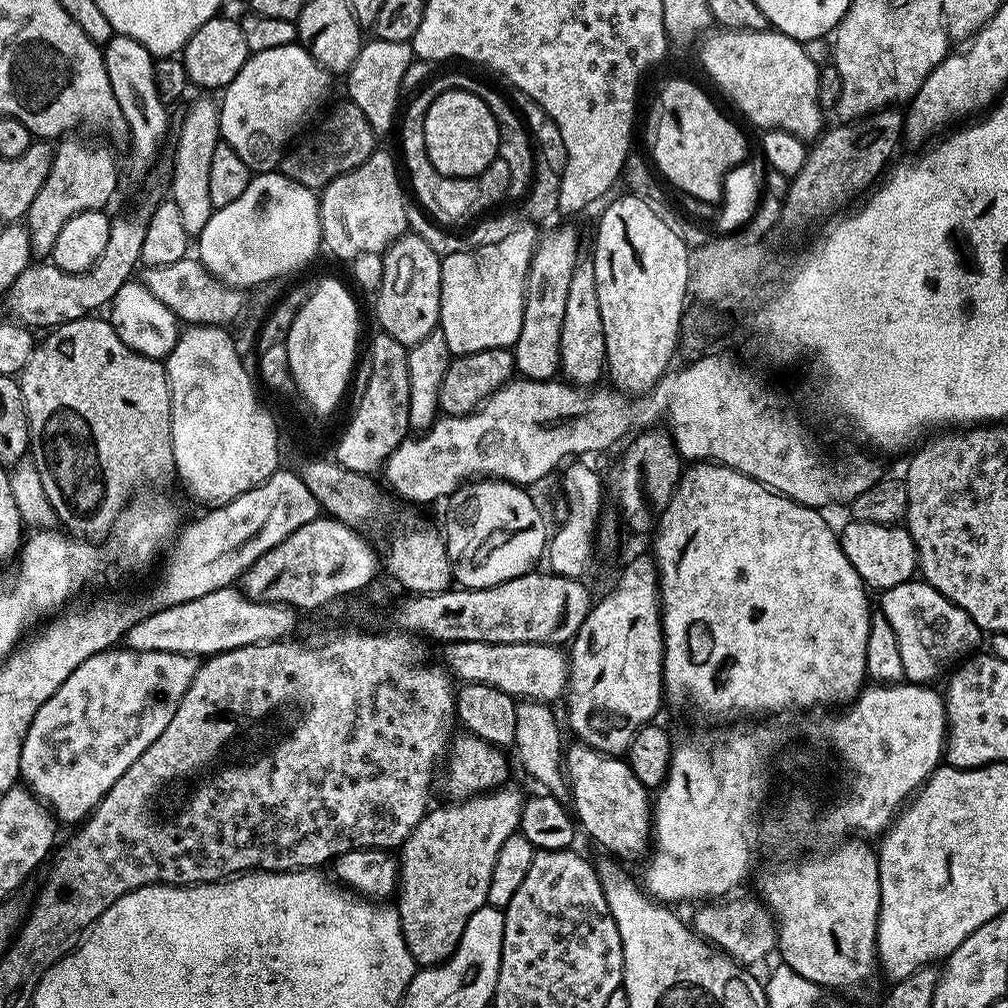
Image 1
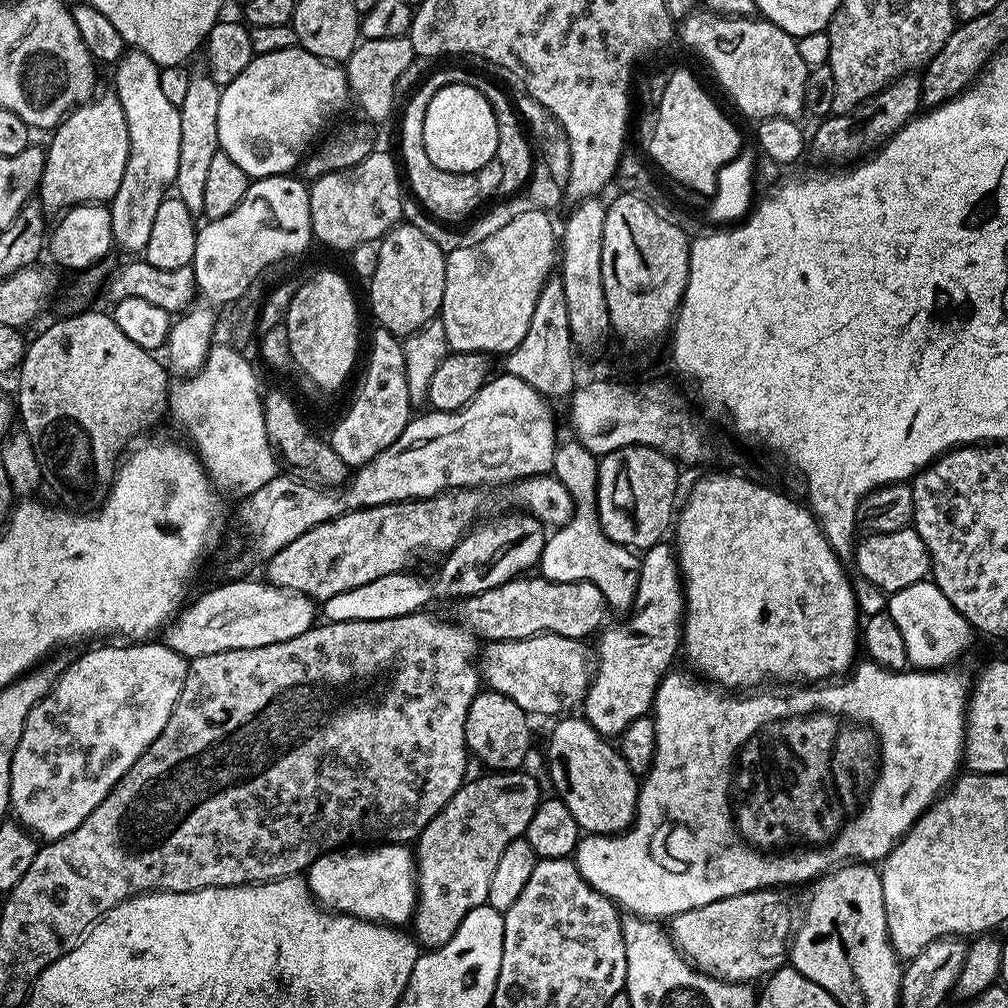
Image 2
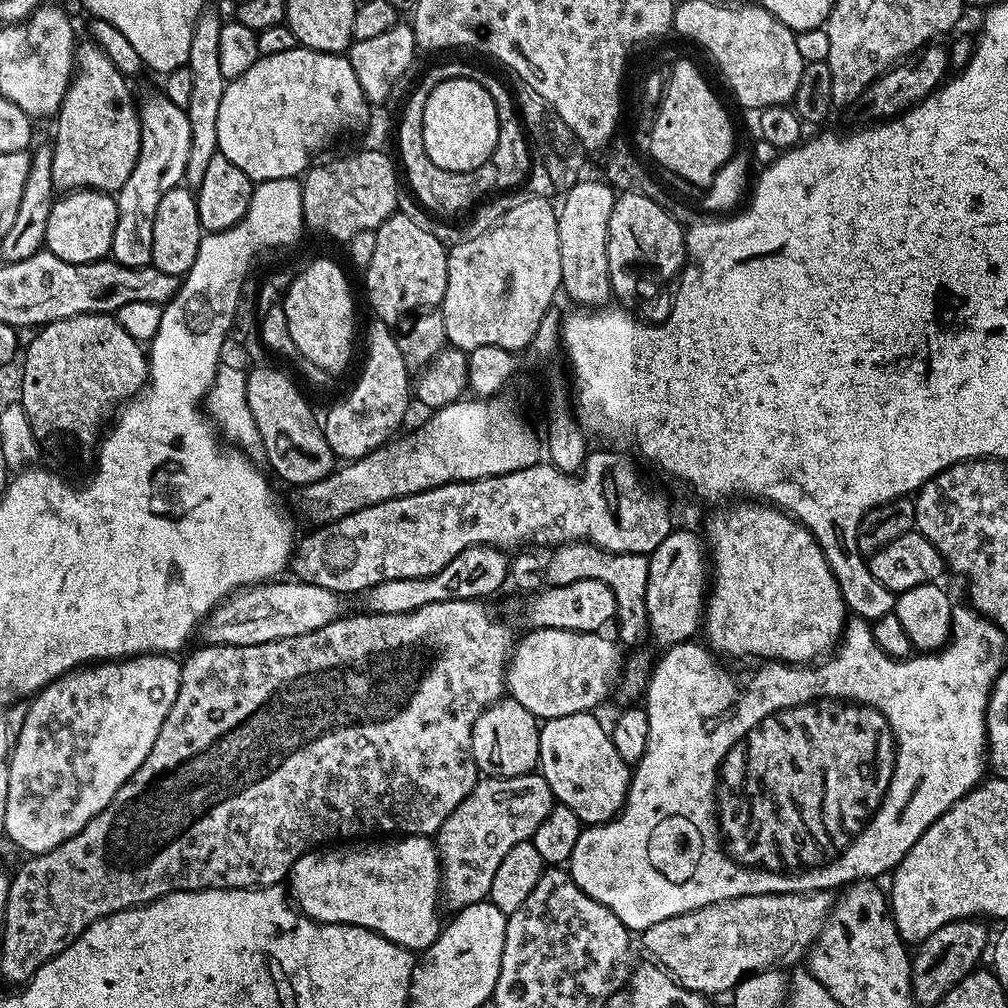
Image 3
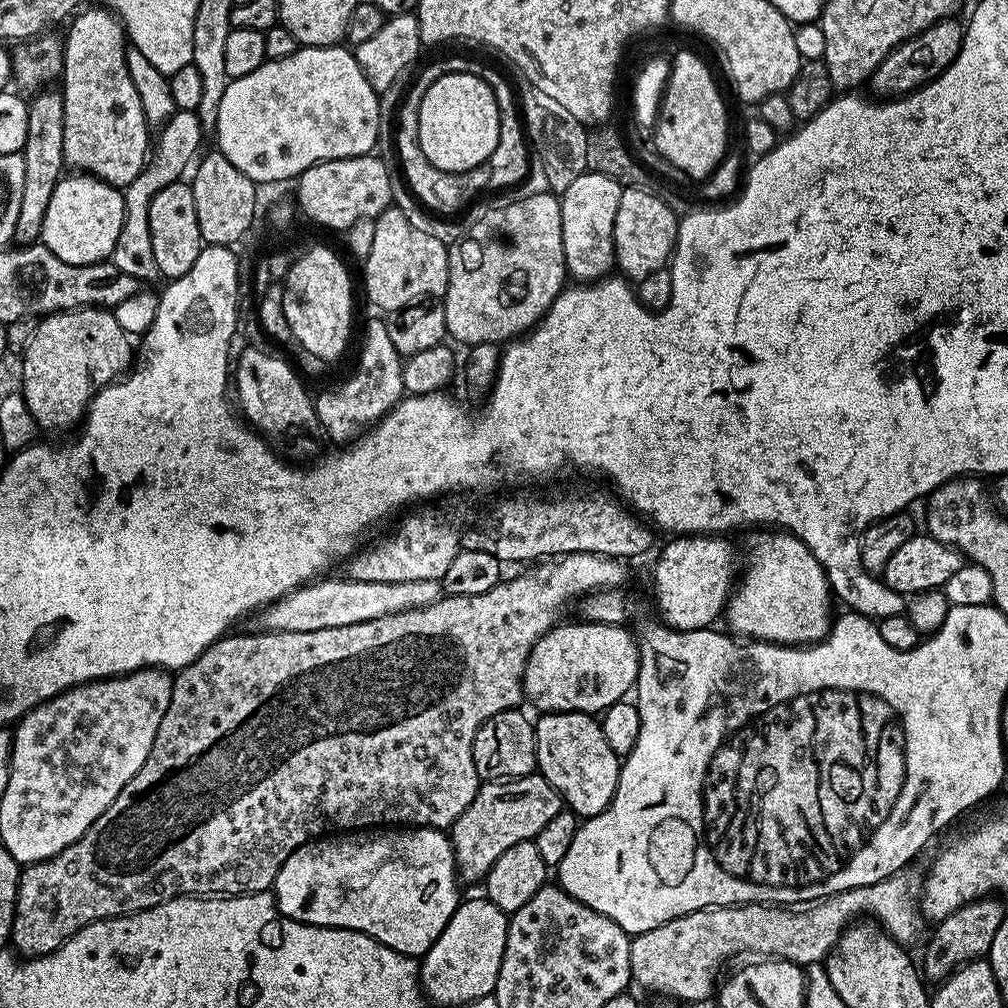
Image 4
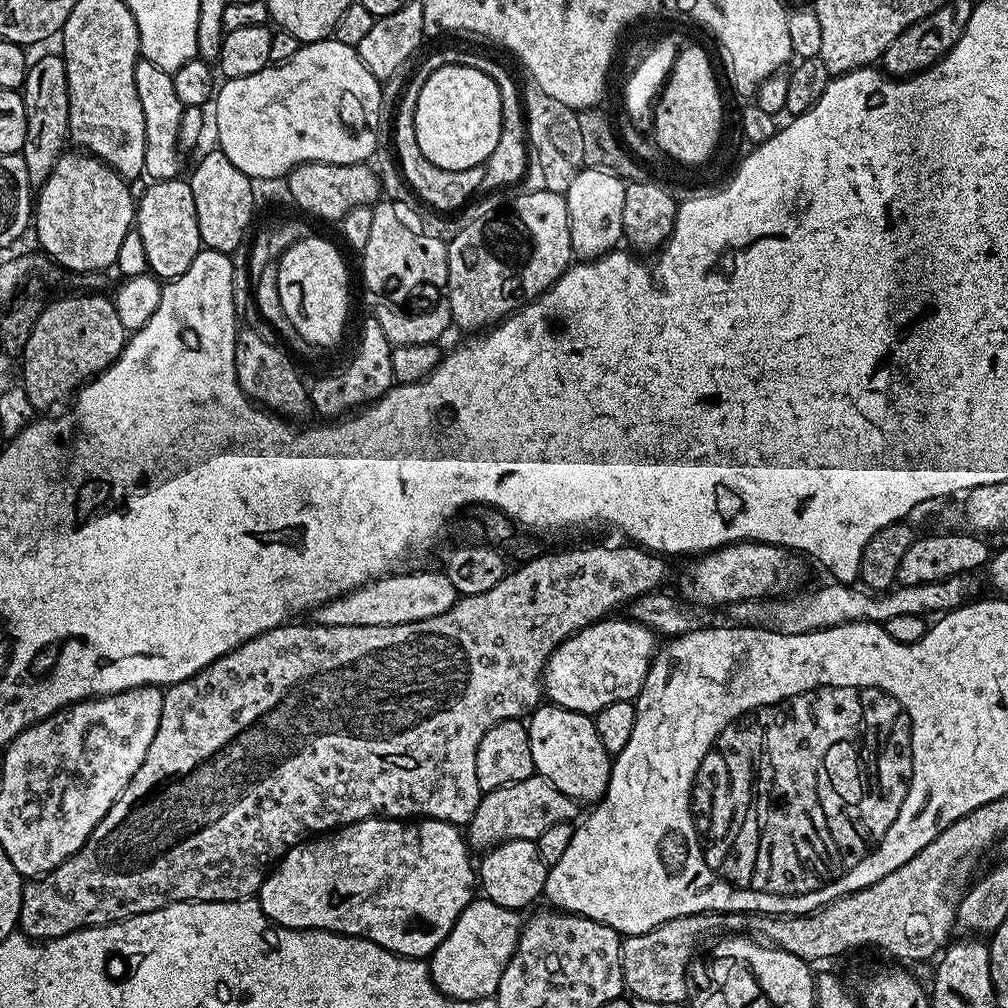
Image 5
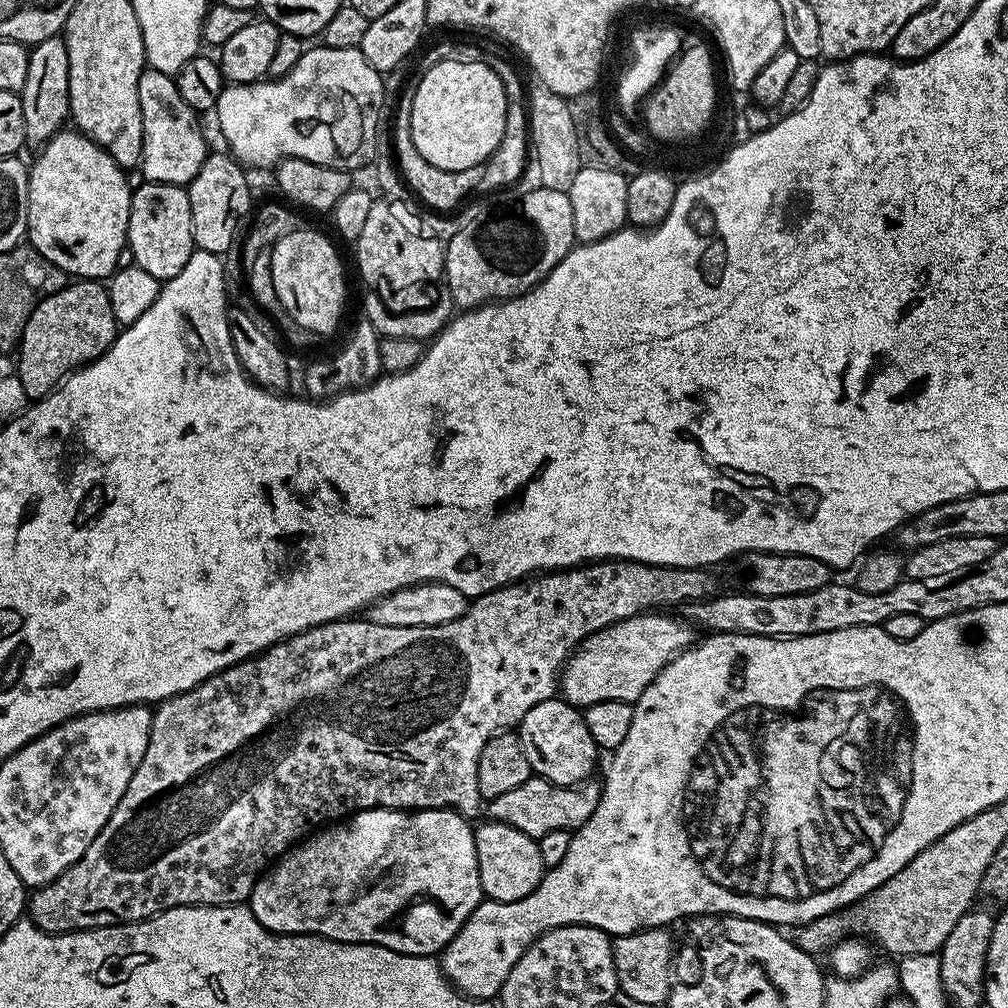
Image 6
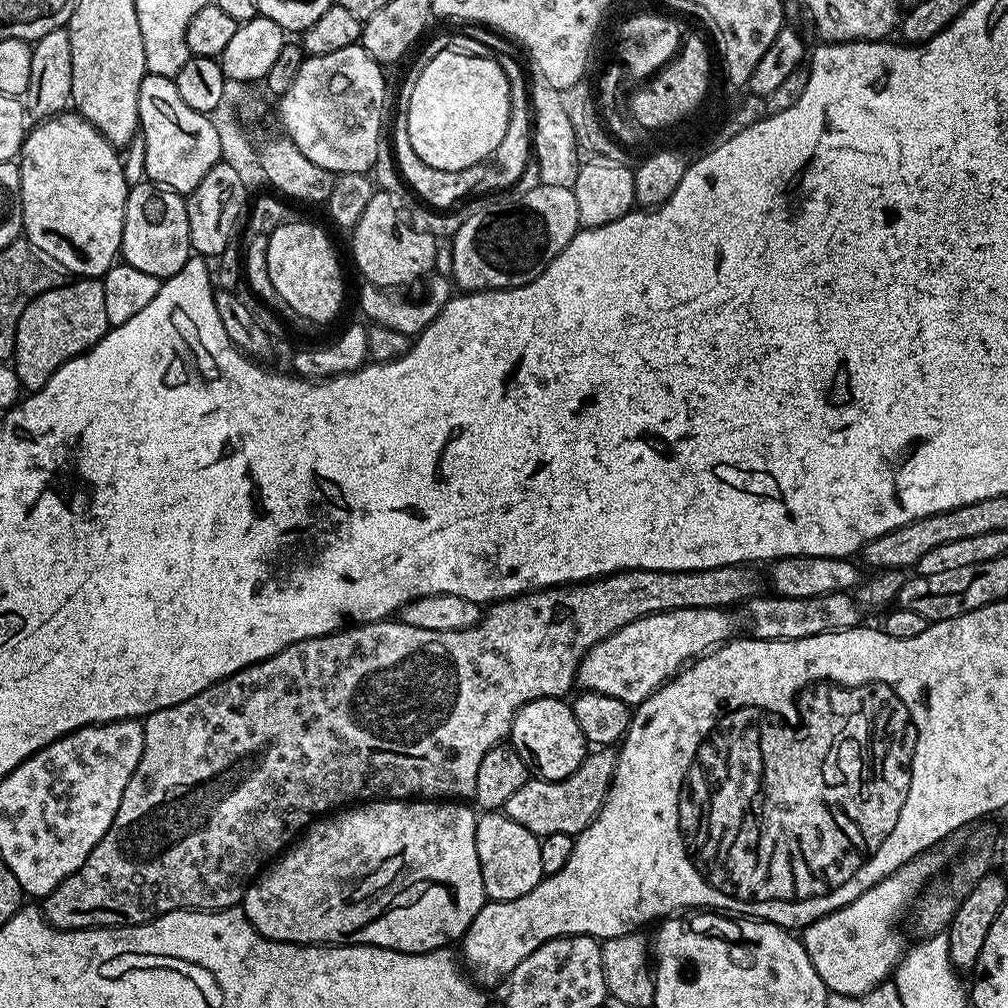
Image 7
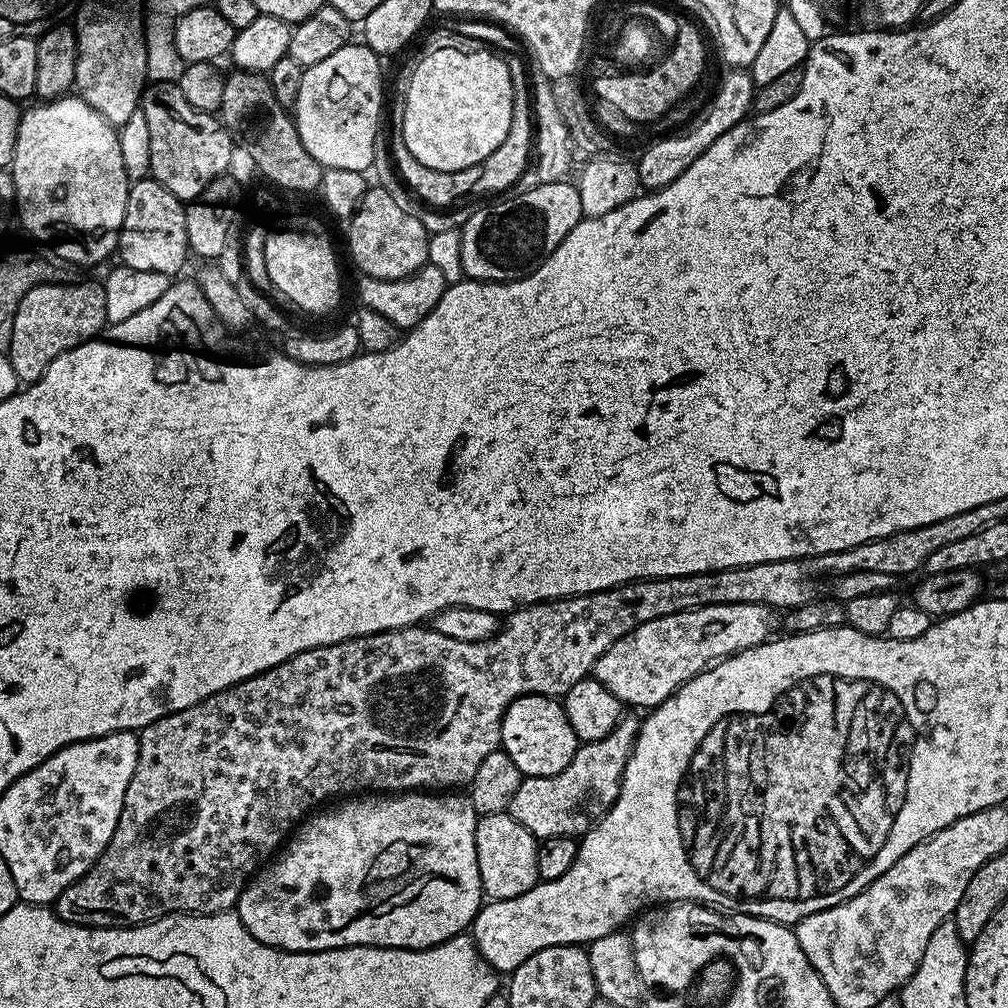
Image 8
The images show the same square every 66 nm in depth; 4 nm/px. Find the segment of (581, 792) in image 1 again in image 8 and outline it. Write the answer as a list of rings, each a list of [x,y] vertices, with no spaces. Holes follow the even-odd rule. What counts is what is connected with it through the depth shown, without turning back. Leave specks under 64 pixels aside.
[[[523,696],[511,704],[502,718],[499,747],[514,758],[514,766],[518,766],[521,777],[553,776],[570,766],[578,741],[574,726],[570,726],[570,718],[566,718],[564,705],[559,699]]]

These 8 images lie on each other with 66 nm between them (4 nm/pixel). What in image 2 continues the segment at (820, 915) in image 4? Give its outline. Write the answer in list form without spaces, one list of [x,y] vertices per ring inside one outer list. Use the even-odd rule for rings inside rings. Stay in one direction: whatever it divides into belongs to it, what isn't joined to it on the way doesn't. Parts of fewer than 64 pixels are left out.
[[[763,888],[686,910],[671,917],[672,943],[696,971],[707,976],[733,982],[759,981],[785,967],[790,956],[794,920],[792,924],[792,908],[780,900],[780,895],[779,891]]]

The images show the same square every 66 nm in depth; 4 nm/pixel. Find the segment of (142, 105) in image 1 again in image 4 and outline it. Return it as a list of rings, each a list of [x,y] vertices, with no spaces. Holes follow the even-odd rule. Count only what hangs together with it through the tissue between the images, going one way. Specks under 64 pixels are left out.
[[[175,111],[171,118],[161,127],[160,142],[155,143],[152,155],[145,165],[144,172],[134,178],[134,182],[123,189],[124,194],[124,218],[122,229],[112,251],[110,262],[118,270],[125,271],[136,280],[158,280],[159,272],[157,262],[154,259],[154,250],[151,245],[149,204],[155,194],[162,187],[177,183],[183,176],[184,170],[193,163],[199,153],[204,129],[201,126],[200,117],[195,112]]]

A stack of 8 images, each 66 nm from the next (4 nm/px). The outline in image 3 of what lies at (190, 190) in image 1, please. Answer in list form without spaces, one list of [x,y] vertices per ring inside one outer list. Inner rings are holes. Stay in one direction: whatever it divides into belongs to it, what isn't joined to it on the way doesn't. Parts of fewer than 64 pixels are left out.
[[[212,6],[205,7],[196,19],[194,34],[190,38],[190,58],[186,67],[190,70],[190,102],[187,113],[190,120],[190,156],[186,161],[183,183],[195,190],[202,186],[206,166],[210,158],[218,155],[218,106],[222,106],[225,78],[218,67],[218,41],[225,21]]]

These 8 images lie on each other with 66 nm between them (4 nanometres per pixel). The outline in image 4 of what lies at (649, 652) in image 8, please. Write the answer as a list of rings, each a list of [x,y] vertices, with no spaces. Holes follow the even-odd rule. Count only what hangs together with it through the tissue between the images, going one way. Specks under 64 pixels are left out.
[[[579,623],[557,624],[535,644],[526,662],[524,695],[541,713],[600,714],[636,687],[640,658],[635,635],[618,624]]]

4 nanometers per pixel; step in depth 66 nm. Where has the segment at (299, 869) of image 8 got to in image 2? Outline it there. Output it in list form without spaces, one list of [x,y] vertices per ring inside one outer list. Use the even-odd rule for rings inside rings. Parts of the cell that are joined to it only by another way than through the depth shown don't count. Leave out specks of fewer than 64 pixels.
[[[376,842],[371,846],[348,846],[343,850],[324,852],[306,870],[308,891],[317,904],[337,914],[357,916],[377,924],[404,926],[416,911],[416,858],[408,844]]]

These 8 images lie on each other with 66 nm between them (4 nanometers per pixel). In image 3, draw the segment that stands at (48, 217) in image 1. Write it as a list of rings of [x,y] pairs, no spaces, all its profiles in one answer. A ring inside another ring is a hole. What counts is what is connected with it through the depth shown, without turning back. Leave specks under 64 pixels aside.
[[[80,42],[72,81],[54,117],[56,137],[50,140],[54,158],[54,186],[61,193],[77,190],[116,194],[138,161],[140,114],[132,101],[129,81],[99,45]]]

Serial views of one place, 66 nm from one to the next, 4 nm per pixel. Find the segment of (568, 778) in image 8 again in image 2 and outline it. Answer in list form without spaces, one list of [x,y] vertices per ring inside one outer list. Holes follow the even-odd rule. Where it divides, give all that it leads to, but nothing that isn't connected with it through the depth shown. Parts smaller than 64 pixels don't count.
[[[493,771],[477,780],[469,779],[457,790],[454,798],[446,802],[444,809],[430,821],[426,830],[416,837],[416,911],[412,914],[410,928],[413,928],[414,939],[421,949],[437,948],[450,942],[454,930],[462,926],[462,918],[466,918],[470,910],[488,903],[490,878],[494,878],[494,869],[498,866],[498,858],[502,858],[502,850],[527,833],[530,818],[542,799],[539,782],[524,771]]]

